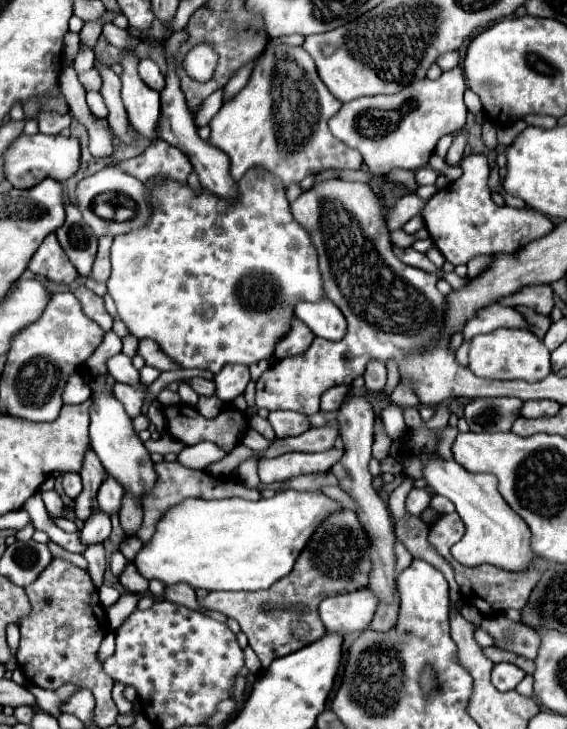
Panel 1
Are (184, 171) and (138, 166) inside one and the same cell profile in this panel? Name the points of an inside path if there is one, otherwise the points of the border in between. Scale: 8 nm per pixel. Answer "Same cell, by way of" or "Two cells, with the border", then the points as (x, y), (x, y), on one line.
Same cell, by way of (162, 158)

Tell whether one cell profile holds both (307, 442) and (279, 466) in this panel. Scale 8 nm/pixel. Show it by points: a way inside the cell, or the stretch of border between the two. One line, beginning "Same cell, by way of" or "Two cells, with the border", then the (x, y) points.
Two cells, with the border (263, 455), (269, 458), (274, 458), (279, 457), (280, 455), (285, 455), (286, 453), (319, 453), (334, 448)

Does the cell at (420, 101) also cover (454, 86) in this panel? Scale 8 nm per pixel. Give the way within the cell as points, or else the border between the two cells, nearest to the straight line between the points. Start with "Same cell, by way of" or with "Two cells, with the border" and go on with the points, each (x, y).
Same cell, by way of (438, 93)

